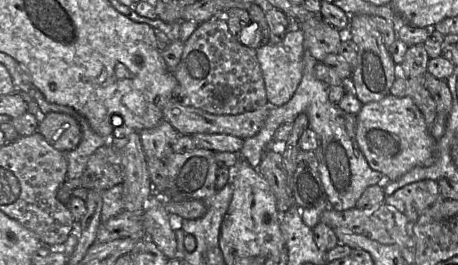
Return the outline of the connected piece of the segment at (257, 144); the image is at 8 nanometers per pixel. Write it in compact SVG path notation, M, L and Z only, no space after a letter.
M305 50L303 55L303 73L301 81L292 96L292 98L282 106L273 106L269 111L269 115L263 127L252 137L244 139L243 147L239 152L239 157L245 159L253 168L257 168L266 148L273 142L273 136L277 128L286 122L294 122L296 117L304 113L308 117L309 127L318 135L318 147L315 154L318 160L320 179L328 196L330 208L345 211L356 206L356 202L361 197L366 188L372 185L379 184L383 187L385 176L377 171L374 171L368 165L364 155L359 149L356 140L356 116L347 113L340 109L338 105L334 105L329 101L329 89L331 86L318 80L314 75L314 67L318 61Z

